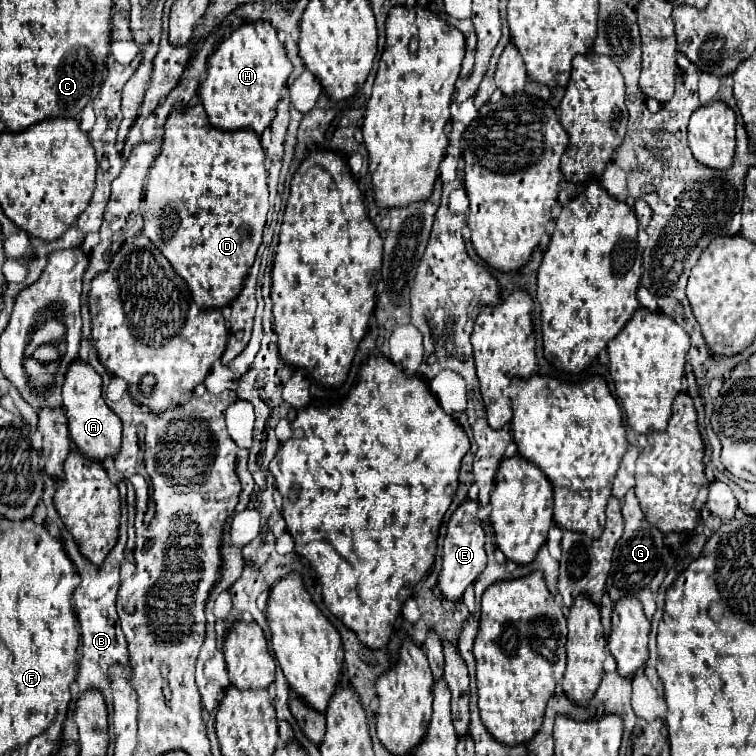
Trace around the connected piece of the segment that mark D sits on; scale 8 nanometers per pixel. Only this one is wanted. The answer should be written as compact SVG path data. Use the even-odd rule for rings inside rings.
M201 103L181 111L173 109L163 129L161 151L155 157L147 179L143 235L149 237L157 249L161 249L173 269L187 281L197 305L205 309L221 309L241 291L243 279L249 273L261 245L269 211L265 153L257 133L251 129L221 131L213 127Z

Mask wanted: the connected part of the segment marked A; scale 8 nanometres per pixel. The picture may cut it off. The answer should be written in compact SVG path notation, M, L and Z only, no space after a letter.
M77 359L69 365L63 381L63 407L69 419L69 433L79 451L99 461L107 455L115 455L121 447L121 419L103 401L101 387L101 377L89 363Z

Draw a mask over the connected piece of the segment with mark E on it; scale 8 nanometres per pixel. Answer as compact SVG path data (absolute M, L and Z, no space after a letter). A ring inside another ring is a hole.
M465 499L451 515L449 525L447 525L447 535L443 541L443 571L439 575L439 589L441 593L451 599L457 601L463 597L465 589L477 579L477 575L483 571L487 557L485 557L485 531L483 525L477 517L477 501L473 499Z

